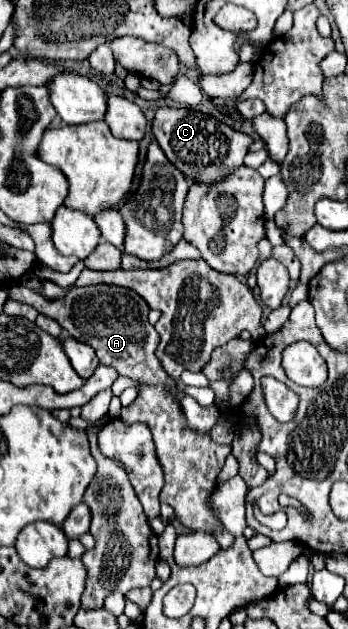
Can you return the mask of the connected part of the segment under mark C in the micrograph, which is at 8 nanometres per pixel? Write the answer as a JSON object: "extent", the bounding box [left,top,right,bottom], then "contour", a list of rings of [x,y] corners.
{"extent":[152,107,252,183],"contour":[[[160,107],[152,121],[152,133],[166,153],[166,157],[190,179],[202,183],[220,181],[226,173],[230,173],[236,165],[242,163],[252,137],[232,129],[230,125],[212,119],[210,115],[196,109],[176,109],[176,107]]]}

